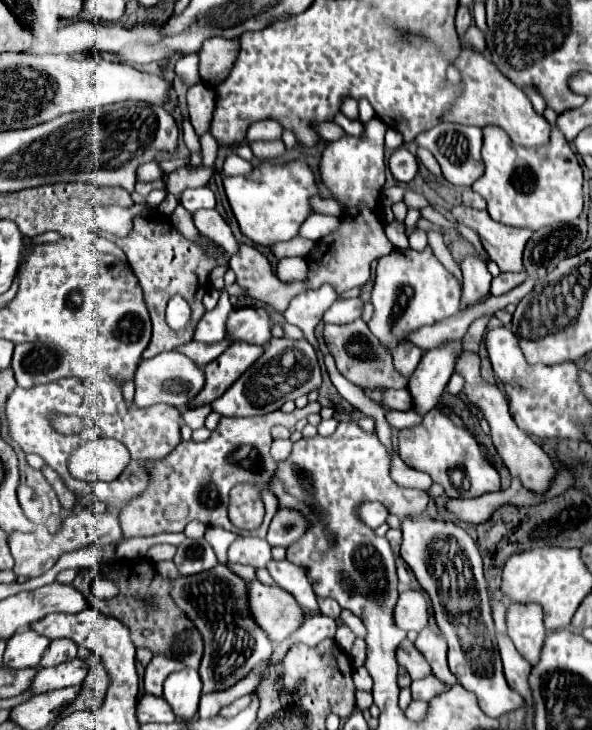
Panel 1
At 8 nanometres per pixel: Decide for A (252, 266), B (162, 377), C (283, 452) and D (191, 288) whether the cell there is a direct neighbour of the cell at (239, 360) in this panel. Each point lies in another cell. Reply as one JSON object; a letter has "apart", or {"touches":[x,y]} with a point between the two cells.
{"A":"apart","B":{"touches":[203,387]},"C":"apart","D":"apart"}

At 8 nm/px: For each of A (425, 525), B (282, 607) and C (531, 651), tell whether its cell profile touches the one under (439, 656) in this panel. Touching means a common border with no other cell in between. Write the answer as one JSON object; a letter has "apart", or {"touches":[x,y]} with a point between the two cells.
{"A":{"touches":[447,656]},"B":"apart","C":"apart"}

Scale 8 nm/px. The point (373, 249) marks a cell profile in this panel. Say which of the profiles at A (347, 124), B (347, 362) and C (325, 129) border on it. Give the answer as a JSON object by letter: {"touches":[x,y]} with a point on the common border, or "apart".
{"A":{"touches":[355,135]},"B":"apart","C":{"touches":[336,139]}}

